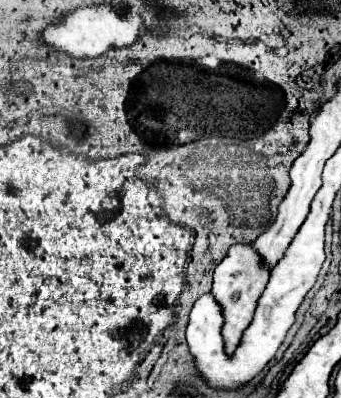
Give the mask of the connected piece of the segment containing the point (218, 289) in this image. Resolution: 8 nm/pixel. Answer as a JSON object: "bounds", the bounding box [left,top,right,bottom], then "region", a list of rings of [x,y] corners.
{"bounds":[213,241,269,353],"region":[[[241,241],[235,243],[233,247],[229,247],[225,259],[217,265],[215,273],[213,273],[213,295],[217,299],[217,303],[221,303],[223,307],[223,315],[225,315],[225,325],[223,325],[223,339],[225,339],[225,349],[229,353],[233,353],[233,349],[237,347],[241,333],[245,331],[245,327],[251,323],[253,319],[253,311],[257,307],[257,299],[261,297],[265,283],[269,279],[269,265],[265,265],[265,261],[261,259],[261,255],[257,255],[257,251],[253,249],[253,243]]]}

